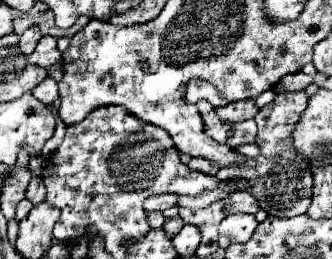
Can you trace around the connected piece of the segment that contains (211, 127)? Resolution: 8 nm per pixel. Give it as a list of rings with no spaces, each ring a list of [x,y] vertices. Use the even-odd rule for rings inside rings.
[[[199,101],[197,109],[203,117],[205,133],[211,139],[215,139],[217,143],[225,143],[229,147],[239,147],[243,143],[255,141],[257,123],[253,119],[247,119],[247,121],[235,123],[235,125],[227,125],[227,123],[219,123],[219,117],[217,117],[217,113],[209,101]]]

